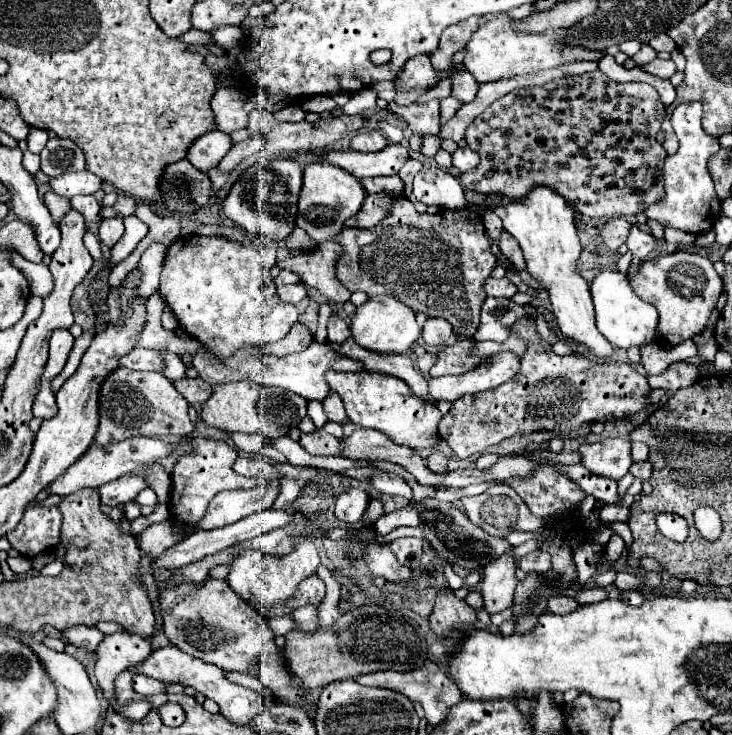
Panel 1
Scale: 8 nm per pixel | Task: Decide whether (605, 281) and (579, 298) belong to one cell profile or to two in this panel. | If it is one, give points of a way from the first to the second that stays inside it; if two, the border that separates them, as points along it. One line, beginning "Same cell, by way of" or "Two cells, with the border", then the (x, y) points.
Two cells, with the border (589, 284), (595, 310), (596, 326), (600, 334), (613, 347)

